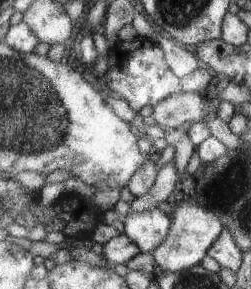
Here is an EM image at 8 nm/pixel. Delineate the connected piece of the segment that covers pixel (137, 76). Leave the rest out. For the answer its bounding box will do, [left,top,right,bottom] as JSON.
[102,36,215,112]

